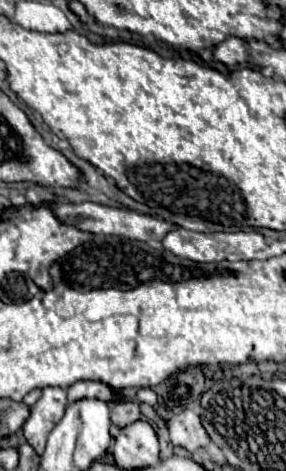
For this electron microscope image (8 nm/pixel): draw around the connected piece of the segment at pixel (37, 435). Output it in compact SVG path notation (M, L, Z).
M44 387L42 397L36 401L36 405L30 411L30 417L26 425L22 427L26 441L36 449L38 455L44 453L46 437L50 429L62 419L62 413L66 409L66 391L60 387Z

